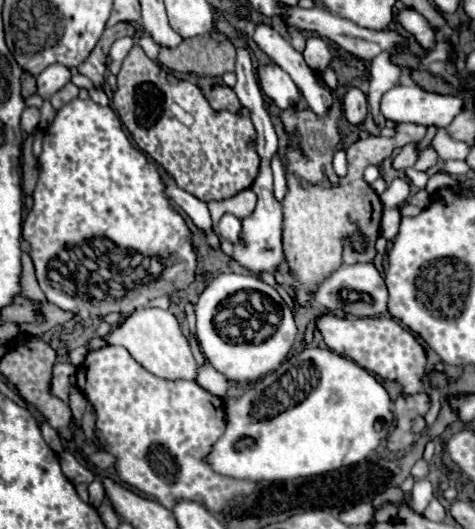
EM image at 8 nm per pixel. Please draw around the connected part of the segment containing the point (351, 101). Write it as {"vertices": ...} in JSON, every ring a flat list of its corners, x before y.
{"vertices":[[356,87,350,89,344,95,342,109,344,109,344,115,346,115,346,119,348,119,350,125,362,125,366,121,366,115,368,115,366,95,360,89,356,89]]}

